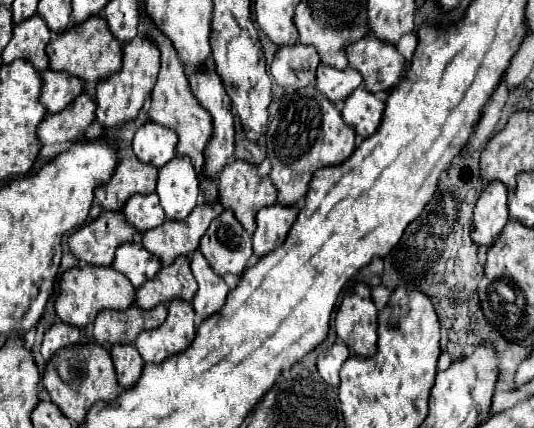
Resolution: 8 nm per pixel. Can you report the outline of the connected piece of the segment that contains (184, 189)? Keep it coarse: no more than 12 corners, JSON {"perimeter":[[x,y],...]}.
{"perimeter":[[186,156],[160,168],[156,194],[168,220],[196,206],[200,178]]}

